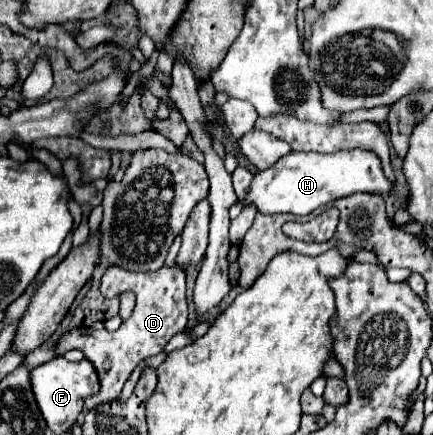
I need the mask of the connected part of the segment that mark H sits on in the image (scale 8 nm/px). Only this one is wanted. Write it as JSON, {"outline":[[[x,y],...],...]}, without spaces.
{"outline":[[[338,150],[334,154],[322,152],[290,152],[280,158],[272,168],[262,170],[254,176],[248,196],[244,202],[256,204],[264,214],[274,212],[292,212],[296,216],[308,216],[320,206],[326,206],[332,200],[356,194],[356,192],[388,192],[390,180],[384,176],[380,158],[372,150]]]}

